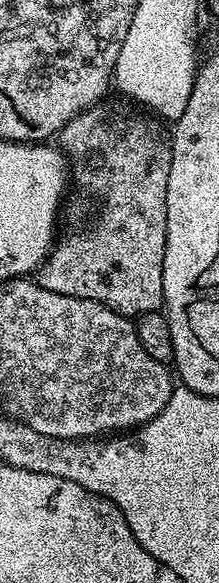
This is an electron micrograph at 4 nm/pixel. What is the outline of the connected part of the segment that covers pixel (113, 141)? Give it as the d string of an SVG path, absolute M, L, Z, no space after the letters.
M105 98L93 107L87 107L78 113L65 125L58 136L59 146L70 160L70 175L80 186L80 200L77 203L67 204L68 228L64 236L55 240L54 246L48 252L48 258L36 268L34 282L42 285L42 289L50 289L54 293L62 293L79 299L92 299L96 303L106 305L119 315L139 317L151 311L160 311L164 305L164 286L162 285L162 269L164 268L164 254L166 253L166 185L170 181L170 161L172 160L172 136L169 128L155 114L125 101L123 98Z

